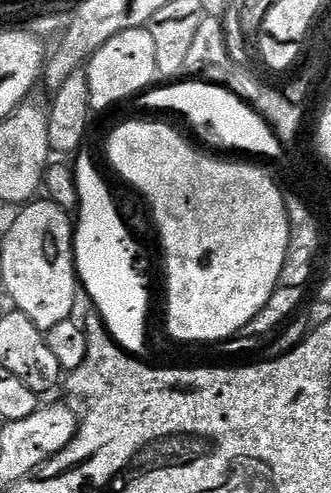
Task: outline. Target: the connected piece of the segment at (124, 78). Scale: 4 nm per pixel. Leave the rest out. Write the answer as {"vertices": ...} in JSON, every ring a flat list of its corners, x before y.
{"vertices":[[149,27,124,30,108,38,108,42,104,42,104,46,100,46,100,50,96,50,96,54,90,57,84,71,88,82,90,107,95,113,102,112,129,96,137,97,147,91,159,79,156,49]]}

